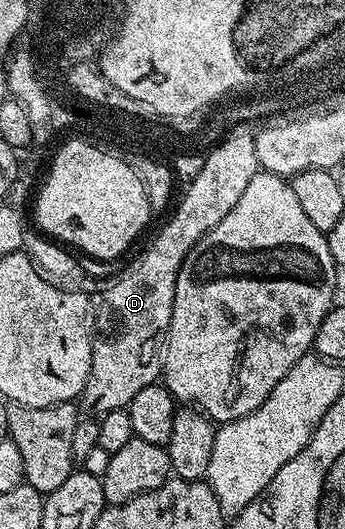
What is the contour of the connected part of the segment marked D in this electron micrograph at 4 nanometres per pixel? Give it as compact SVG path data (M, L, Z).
M236 127L225 141L220 141L208 153L208 158L203 158L202 164L197 168L192 181L188 182L183 190L184 197L179 198L180 208L167 218L165 225L161 227L160 234L152 241L152 246L145 253L140 253L120 274L116 282L105 291L94 305L94 336L92 339L92 366L88 382L82 394L85 414L103 415L110 411L127 409L130 399L142 391L142 387L150 387L157 384L162 373L161 349L168 336L170 319L174 311L174 287L178 279L178 271L190 255L190 251L238 203L242 191L246 191L250 179L260 169L258 163L258 151L256 150L256 134L251 128Z

